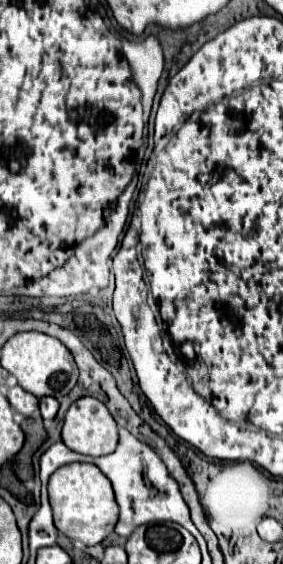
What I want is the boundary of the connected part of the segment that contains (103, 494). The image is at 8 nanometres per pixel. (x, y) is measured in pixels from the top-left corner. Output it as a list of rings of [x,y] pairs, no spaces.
[[[72,462],[58,468],[48,482],[50,506],[54,512],[56,528],[70,540],[80,540],[84,546],[94,546],[102,542],[116,526],[118,504],[114,500],[110,480],[92,464]]]

